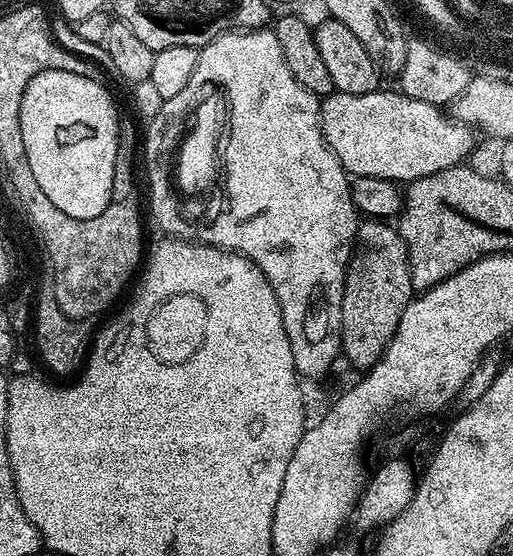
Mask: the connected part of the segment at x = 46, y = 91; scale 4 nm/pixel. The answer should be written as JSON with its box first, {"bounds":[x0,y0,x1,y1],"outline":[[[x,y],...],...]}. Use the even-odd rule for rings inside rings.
{"bounds":[24,68,119,219],"outline":[[[42,68],[37,71],[29,80],[29,85],[25,87],[24,122],[26,123],[25,141],[29,143],[28,153],[33,159],[34,172],[39,173],[39,179],[42,181],[42,187],[49,192],[49,196],[55,197],[56,204],[61,204],[66,211],[73,212],[73,216],[79,219],[91,219],[96,215],[102,214],[109,204],[114,201],[113,198],[113,175],[115,174],[115,160],[118,148],[119,130],[117,130],[117,108],[113,105],[113,96],[104,88],[101,80],[92,80],[79,74],[71,74],[67,70],[58,68]]]}

